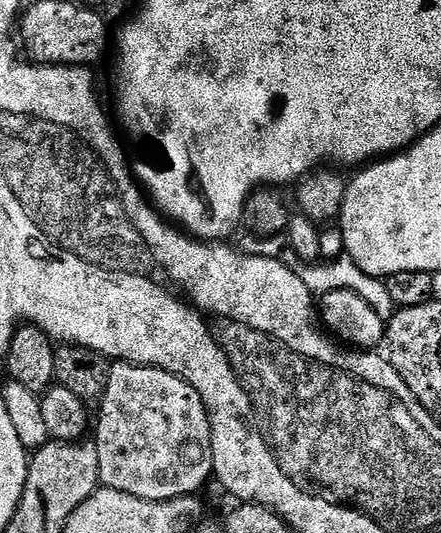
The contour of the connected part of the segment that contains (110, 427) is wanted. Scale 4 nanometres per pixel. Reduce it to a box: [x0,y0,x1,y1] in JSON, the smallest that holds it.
[96,361,214,503]

